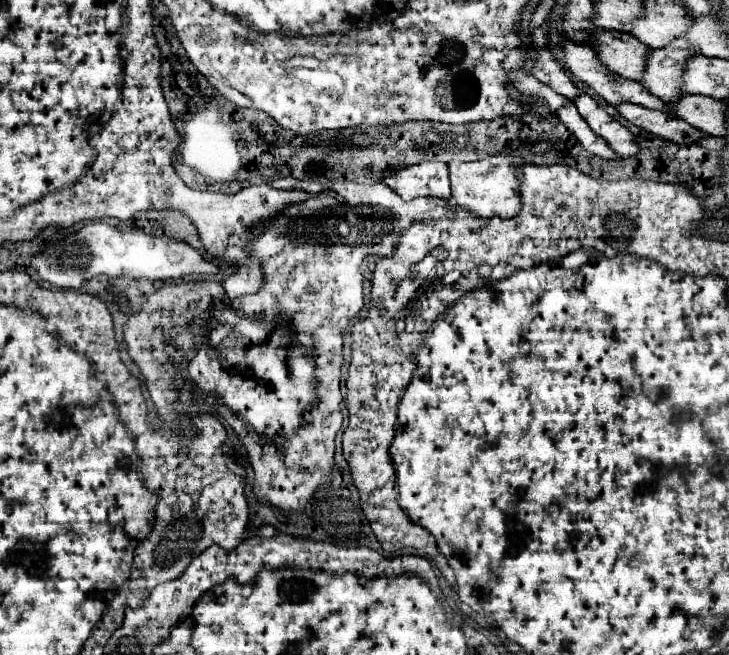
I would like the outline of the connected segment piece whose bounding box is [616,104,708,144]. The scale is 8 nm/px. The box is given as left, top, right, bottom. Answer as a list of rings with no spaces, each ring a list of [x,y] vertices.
[[[620,104],[616,108],[634,126],[648,130],[648,132],[664,138],[664,140],[670,140],[670,142],[696,144],[696,142],[700,142],[700,138],[708,136],[702,130],[696,130],[694,126],[690,126],[688,122],[684,122],[680,118],[672,118],[668,112],[648,110],[648,108],[634,106],[634,104]]]

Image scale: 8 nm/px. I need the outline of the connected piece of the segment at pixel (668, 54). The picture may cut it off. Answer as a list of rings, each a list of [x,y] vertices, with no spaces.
[[[684,38],[672,42],[666,48],[652,50],[646,72],[644,72],[644,88],[662,98],[664,102],[674,102],[684,98],[676,86],[680,86],[680,70],[684,70],[684,58],[694,58],[696,50],[684,42]]]

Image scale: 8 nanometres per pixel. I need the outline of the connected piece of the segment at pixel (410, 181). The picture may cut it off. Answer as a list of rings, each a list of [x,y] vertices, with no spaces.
[[[420,162],[398,170],[382,182],[388,188],[396,190],[396,194],[400,194],[400,198],[404,198],[406,202],[418,196],[436,196],[444,200],[450,198],[448,166],[444,162]]]

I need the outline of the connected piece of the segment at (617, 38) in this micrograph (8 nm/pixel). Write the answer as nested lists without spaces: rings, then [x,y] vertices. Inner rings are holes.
[[[600,28],[594,36],[600,42],[596,50],[600,62],[614,74],[640,82],[640,70],[644,70],[644,54],[648,54],[648,46],[640,44],[632,34],[606,32]]]

